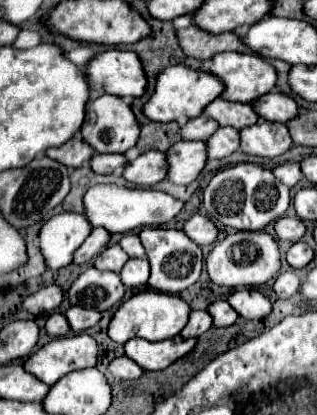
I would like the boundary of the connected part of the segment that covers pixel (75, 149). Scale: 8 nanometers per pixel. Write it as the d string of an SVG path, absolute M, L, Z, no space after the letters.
M80 135L72 137L72 141L66 141L62 147L48 149L48 157L68 165L70 169L82 167L84 163L88 163L92 159L92 155L94 155L92 147Z

